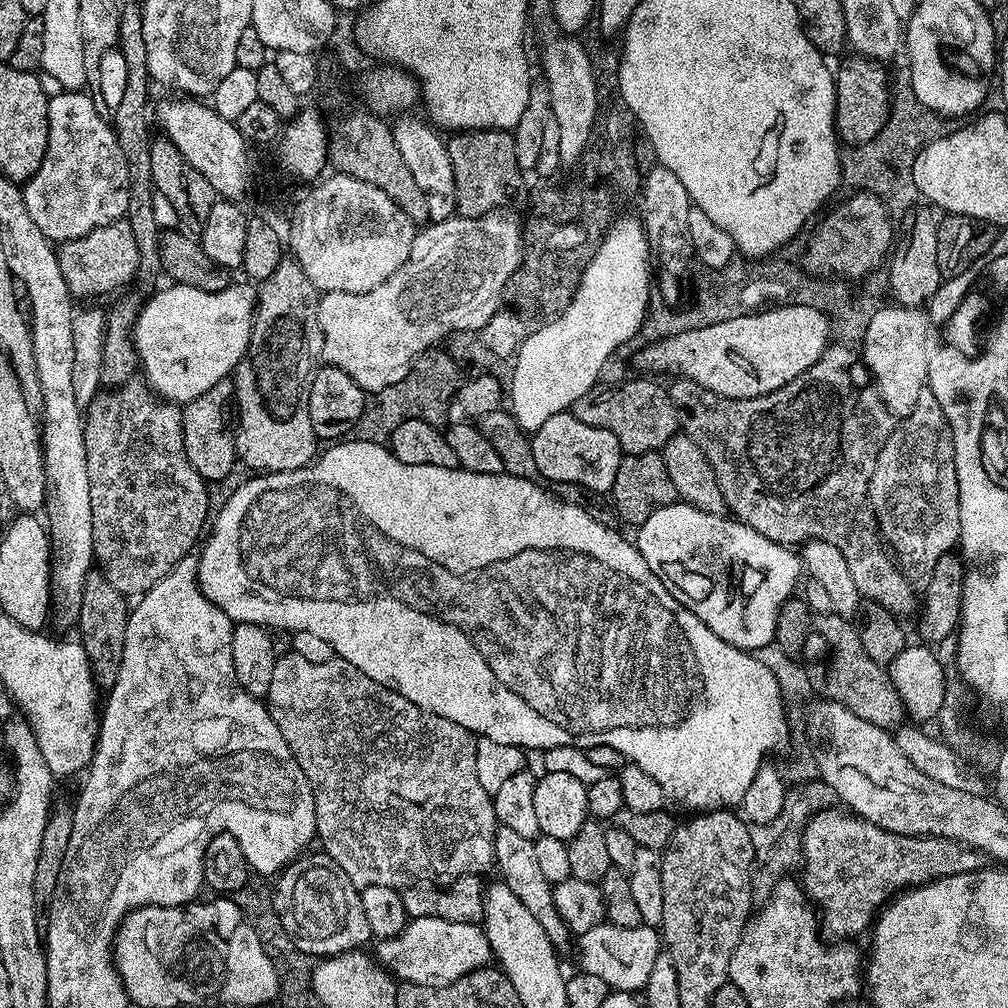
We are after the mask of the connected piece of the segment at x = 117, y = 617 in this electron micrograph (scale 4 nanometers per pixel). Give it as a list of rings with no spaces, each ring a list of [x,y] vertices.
[[[91,570],[83,584],[82,606],[79,608],[77,627],[81,644],[93,664],[93,679],[104,688],[112,686],[118,674],[118,666],[125,646],[125,626],[128,625],[127,599],[108,583],[103,571]]]

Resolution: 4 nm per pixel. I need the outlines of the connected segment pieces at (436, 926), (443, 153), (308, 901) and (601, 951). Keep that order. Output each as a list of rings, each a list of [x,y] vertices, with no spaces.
[[[417,916],[409,919],[397,936],[381,939],[376,945],[378,946],[374,949],[374,955],[377,961],[383,964],[397,981],[418,986],[446,986],[470,974],[475,968],[485,967],[492,956],[492,947],[488,945],[484,929],[479,923],[463,924],[433,916]]]
[[[412,114],[399,115],[395,120],[391,125],[395,145],[426,198],[429,219],[433,223],[451,219],[456,212],[455,176],[447,143],[443,138],[441,140],[429,123],[424,124],[420,119],[412,117]]]
[[[311,852],[297,855],[275,881],[274,903],[282,926],[292,935],[298,950],[310,958],[327,958],[363,949],[373,935],[363,914],[360,892],[350,882],[346,870],[342,870],[327,852]]]
[[[607,922],[579,933],[580,965],[579,971],[602,978],[609,989],[617,992],[639,993],[647,985],[654,962],[662,955],[662,936],[655,927],[620,928]]]

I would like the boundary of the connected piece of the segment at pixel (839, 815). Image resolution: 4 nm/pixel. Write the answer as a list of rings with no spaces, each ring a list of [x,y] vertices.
[[[836,806],[825,807],[823,811],[819,811],[815,815],[809,817],[804,828],[804,835],[800,839],[798,852],[800,856],[804,855],[804,880],[802,879],[802,887],[809,901],[815,902],[818,905],[819,911],[822,913],[823,931],[827,933],[827,935],[829,932],[829,934],[832,935],[832,938],[856,938],[852,936],[858,935],[863,928],[865,928],[865,930],[871,929],[880,909],[883,908],[893,896],[907,889],[915,888],[921,884],[929,884],[932,880],[941,880],[947,876],[976,874],[983,869],[980,867],[986,863],[984,853],[979,852],[977,848],[966,846],[957,840],[942,838],[941,836],[907,836],[906,834],[898,834],[897,832],[886,830],[885,828],[879,828],[876,824],[870,823],[869,820],[864,820],[851,811],[841,810]]]

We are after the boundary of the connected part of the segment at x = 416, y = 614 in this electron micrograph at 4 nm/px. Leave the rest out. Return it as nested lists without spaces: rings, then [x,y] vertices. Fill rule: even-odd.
[[[344,438],[325,447],[328,449],[325,452],[323,449],[307,468],[289,472],[256,474],[253,475],[253,480],[238,485],[233,490],[232,497],[221,506],[220,513],[217,516],[215,513],[214,523],[211,525],[211,528],[213,527],[212,537],[208,541],[206,541],[207,539],[203,541],[204,549],[202,549],[202,544],[198,552],[198,579],[202,594],[206,594],[206,598],[220,607],[236,624],[260,624],[269,630],[285,628],[285,633],[288,634],[310,630],[310,634],[322,638],[322,642],[329,644],[339,659],[358,666],[358,670],[362,670],[362,674],[366,674],[366,678],[374,678],[374,682],[402,694],[402,698],[414,702],[414,706],[418,706],[423,712],[441,716],[450,722],[458,722],[458,726],[466,726],[466,730],[470,730],[477,737],[518,746],[525,750],[531,750],[531,748],[543,750],[554,746],[574,746],[591,750],[598,746],[614,746],[614,750],[618,750],[624,755],[625,761],[637,764],[642,770],[646,770],[646,774],[650,778],[657,780],[669,801],[677,800],[684,808],[696,808],[694,810],[731,809],[743,801],[744,795],[750,790],[750,782],[754,782],[758,770],[765,763],[764,755],[772,751],[775,753],[781,747],[783,739],[789,736],[790,727],[778,680],[762,662],[758,662],[751,651],[727,644],[722,638],[718,638],[718,634],[714,634],[714,630],[710,630],[710,626],[706,626],[706,622],[702,622],[690,609],[679,604],[674,598],[674,594],[670,594],[667,586],[656,577],[654,570],[650,570],[650,566],[646,566],[646,558],[642,558],[642,554],[629,537],[627,540],[626,537],[619,536],[614,529],[607,528],[600,520],[595,520],[586,509],[579,508],[576,504],[567,504],[566,501],[551,496],[546,489],[539,488],[541,485],[537,481],[510,476],[505,471],[469,472],[468,469],[459,466],[443,468],[433,464],[407,464],[392,453],[391,447],[384,445],[383,448],[380,444],[383,443],[376,440]]]

